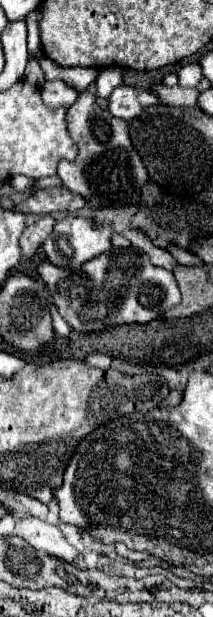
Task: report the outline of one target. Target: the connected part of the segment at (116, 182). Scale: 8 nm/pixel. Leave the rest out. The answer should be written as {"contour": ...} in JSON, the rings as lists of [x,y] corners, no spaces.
{"contour":[[[81,92],[75,104],[67,110],[67,132],[77,144],[79,154],[75,160],[59,162],[57,176],[61,178],[63,186],[97,206],[135,206],[141,186],[147,180],[147,170],[131,146],[127,122],[101,108],[91,92]]]}

